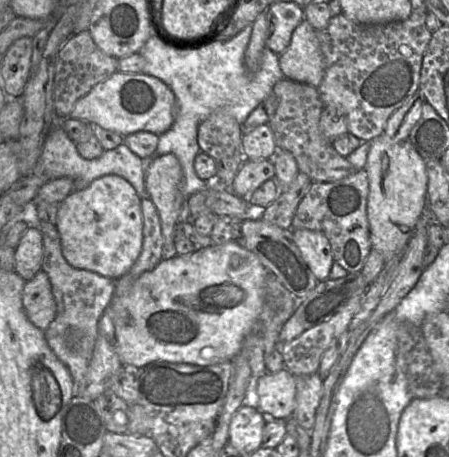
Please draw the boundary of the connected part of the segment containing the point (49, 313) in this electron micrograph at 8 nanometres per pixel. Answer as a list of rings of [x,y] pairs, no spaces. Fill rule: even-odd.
[[[40,270],[25,282],[22,291],[23,308],[28,319],[45,331],[56,316],[56,302],[48,275]]]

